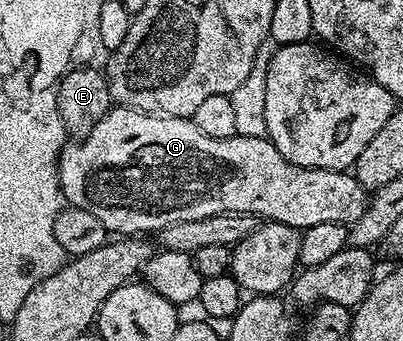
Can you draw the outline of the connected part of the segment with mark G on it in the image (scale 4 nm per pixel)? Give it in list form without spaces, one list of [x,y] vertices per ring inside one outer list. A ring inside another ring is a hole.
[[[121,106],[111,107],[106,116],[100,118],[100,122],[96,122],[96,126],[92,126],[88,135],[81,137],[77,142],[67,143],[63,147],[58,156],[58,177],[60,178],[63,197],[73,207],[88,210],[88,214],[93,214],[95,218],[100,218],[100,222],[104,222],[107,233],[117,234],[122,238],[134,238],[139,234],[150,234],[146,232],[157,234],[172,222],[196,222],[196,218],[212,218],[212,214],[232,214],[233,212],[252,214],[257,216],[259,221],[287,224],[299,230],[320,226],[320,222],[336,222],[349,226],[357,222],[360,214],[364,214],[368,203],[368,189],[360,186],[358,179],[349,171],[337,172],[336,170],[296,166],[292,162],[288,162],[288,158],[284,158],[284,154],[280,154],[280,150],[276,150],[274,143],[265,135],[245,136],[245,134],[239,134],[232,138],[208,138],[208,134],[200,134],[200,130],[196,130],[193,119],[184,116],[152,116],[149,112],[137,112],[131,108]]]

